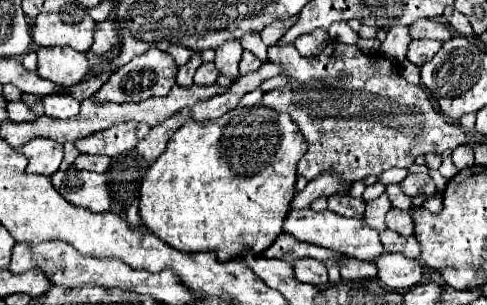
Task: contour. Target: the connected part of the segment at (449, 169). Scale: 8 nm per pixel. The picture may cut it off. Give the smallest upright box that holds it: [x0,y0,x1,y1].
[438,150,459,180]

